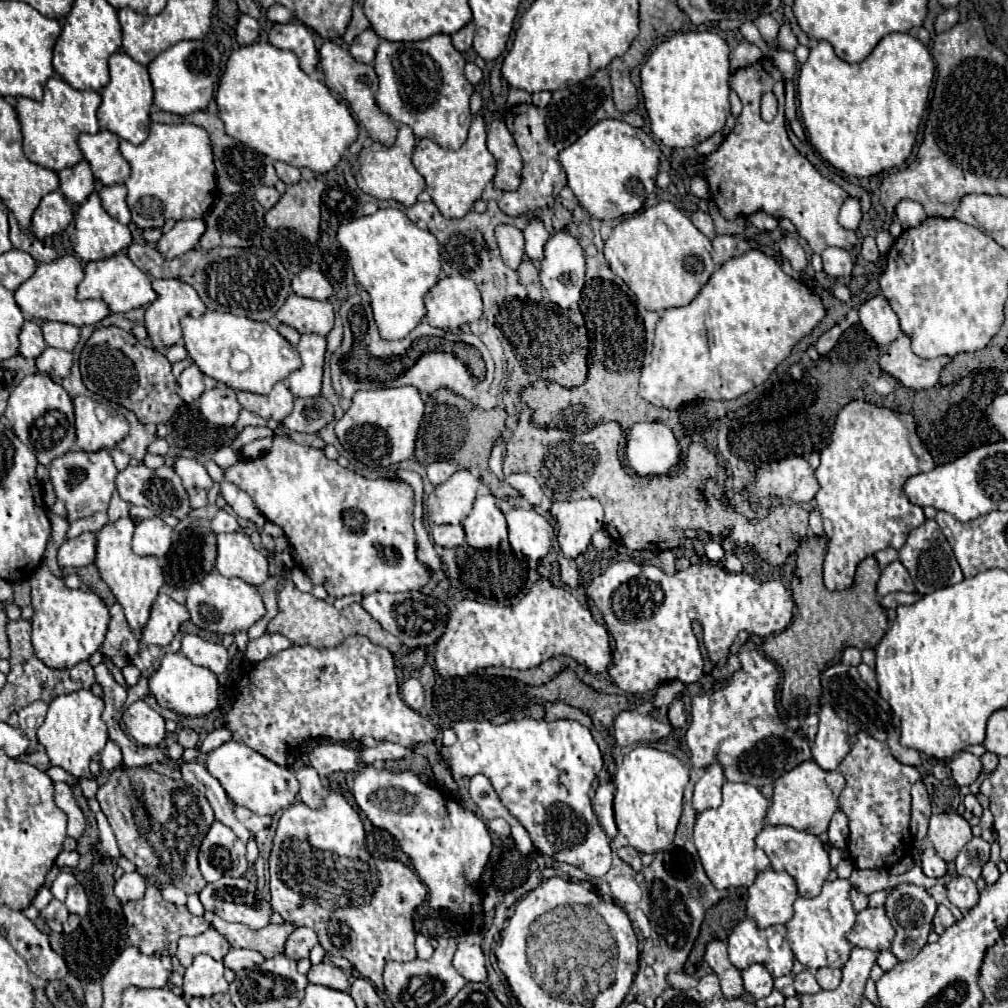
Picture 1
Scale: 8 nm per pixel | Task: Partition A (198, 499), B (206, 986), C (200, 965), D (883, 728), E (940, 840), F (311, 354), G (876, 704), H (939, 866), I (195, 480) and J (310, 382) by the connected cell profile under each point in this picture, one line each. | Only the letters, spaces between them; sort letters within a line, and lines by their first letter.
A
B C
D G
E
F J
H
I

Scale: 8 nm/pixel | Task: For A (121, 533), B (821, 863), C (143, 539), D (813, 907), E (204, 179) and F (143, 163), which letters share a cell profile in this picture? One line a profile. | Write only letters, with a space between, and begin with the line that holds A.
A
B
C
D
E F

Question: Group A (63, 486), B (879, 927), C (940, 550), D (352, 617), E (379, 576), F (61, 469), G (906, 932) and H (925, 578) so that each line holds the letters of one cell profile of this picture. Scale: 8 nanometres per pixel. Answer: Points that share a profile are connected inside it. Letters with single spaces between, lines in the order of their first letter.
A F
B
C H
D
E
G

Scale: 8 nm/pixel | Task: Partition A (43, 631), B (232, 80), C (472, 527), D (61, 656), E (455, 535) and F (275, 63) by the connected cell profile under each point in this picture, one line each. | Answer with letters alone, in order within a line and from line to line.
A D
B F
C
E

